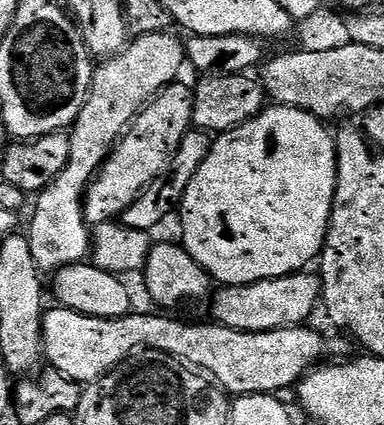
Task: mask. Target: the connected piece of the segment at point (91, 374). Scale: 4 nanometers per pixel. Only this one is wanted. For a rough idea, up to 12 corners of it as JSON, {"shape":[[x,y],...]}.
{"shape":[[44,313],[44,356],[87,386],[144,349],[229,397],[280,394],[347,339],[172,314]]}

